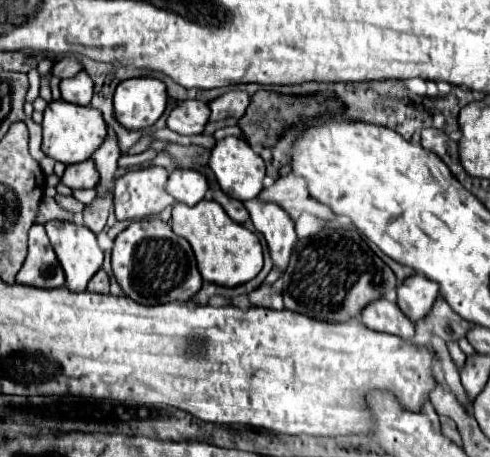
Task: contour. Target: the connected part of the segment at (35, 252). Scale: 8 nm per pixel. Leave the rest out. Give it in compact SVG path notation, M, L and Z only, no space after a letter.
M42 224L30 228L28 256L16 276L18 284L30 284L36 288L60 288L64 286L64 270L50 246Z

